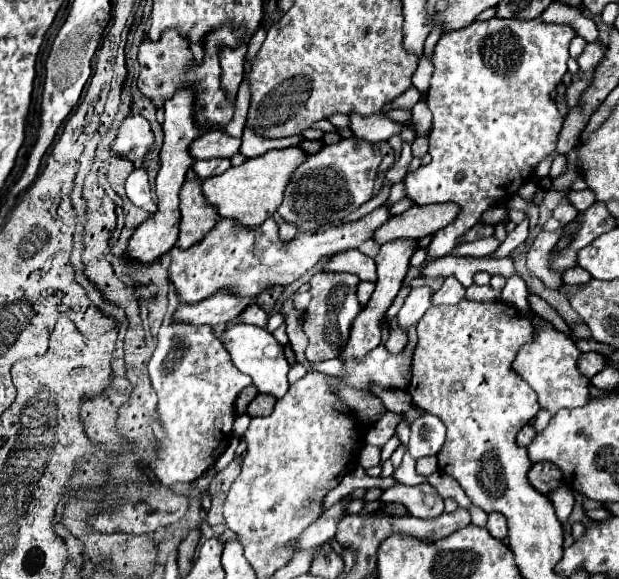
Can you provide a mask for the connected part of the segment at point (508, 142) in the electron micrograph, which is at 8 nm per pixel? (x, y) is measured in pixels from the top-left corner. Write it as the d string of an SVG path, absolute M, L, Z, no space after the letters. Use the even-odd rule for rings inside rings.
M493 17L489 21L475 21L471 23L469 27L465 29L459 29L459 31L451 31L451 33L445 33L439 43L435 45L435 53L433 53L433 77L431 77L431 87L427 91L427 105L433 113L433 129L429 133L429 153L431 153L431 163L429 165L421 165L417 171L413 173L407 173L405 175L405 185L407 185L407 197L411 197L417 205L427 205L427 203L445 203L445 201L453 201L453 203L459 203L461 205L461 213L459 217L447 225L445 229L437 231L433 235L433 241L429 245L429 257L443 257L445 253L451 253L451 249L459 243L459 237L471 229L475 223L479 223L479 217L481 213L489 207L498 203L504 203L505 198L511 198L513 193L517 193L517 189L527 181L527 177L533 175L537 163L555 153L555 143L557 143L557 135L561 131L561 125L563 125L563 117L561 113L557 111L555 107L555 101L551 99L551 93L557 89L557 85L563 81L563 75L567 73L567 59L569 59L569 43L571 39L577 37L577 31L567 25L567 23L545 23L543 19L499 19L499 17ZM463 173L463 179L457 179L457 175Z

